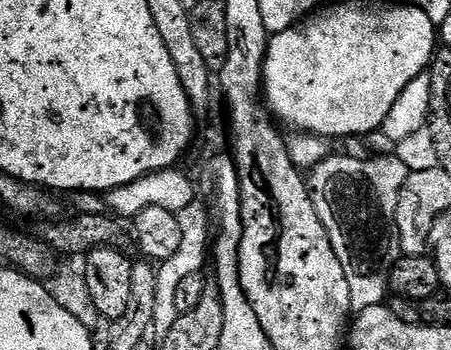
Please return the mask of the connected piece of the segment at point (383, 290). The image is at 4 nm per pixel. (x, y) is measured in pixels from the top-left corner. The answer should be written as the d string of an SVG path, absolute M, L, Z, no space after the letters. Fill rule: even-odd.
M333 153L325 161L310 168L309 186L311 200L317 209L317 217L321 217L321 225L325 225L329 233L333 253L337 253L337 261L341 261L341 269L345 269L345 281L349 281L349 301L352 312L358 313L370 307L380 306L388 298L391 270L396 261L401 258L399 234L395 228L397 197L401 197L401 189L405 185L409 172L406 165L391 153L381 156L380 159L356 157L350 153L339 154Z

